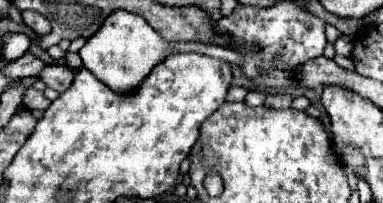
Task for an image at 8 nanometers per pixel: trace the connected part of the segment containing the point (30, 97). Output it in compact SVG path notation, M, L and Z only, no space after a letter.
M29 87L24 93L22 105L27 109L44 111L50 105L50 101L45 98L43 92Z

